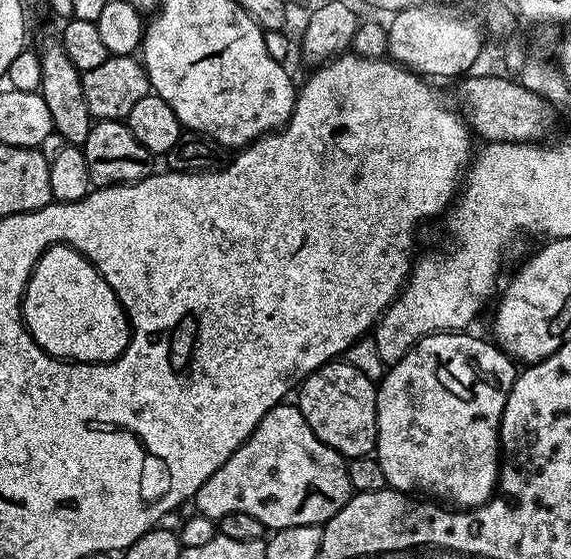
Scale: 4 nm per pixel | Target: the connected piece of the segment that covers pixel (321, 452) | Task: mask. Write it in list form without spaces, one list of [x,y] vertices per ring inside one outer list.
[[[287,404],[273,406],[257,423],[247,442],[239,445],[231,458],[217,467],[217,471],[213,471],[213,475],[209,475],[205,483],[201,483],[193,498],[194,508],[198,512],[212,519],[244,512],[245,515],[260,520],[268,530],[274,531],[302,525],[324,526],[329,519],[333,519],[333,515],[337,515],[337,511],[341,511],[341,507],[345,507],[345,503],[353,495],[347,461],[333,447],[317,439],[313,427],[305,423],[305,415],[301,415],[298,404]]]

